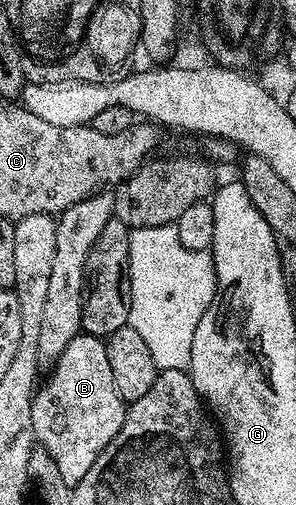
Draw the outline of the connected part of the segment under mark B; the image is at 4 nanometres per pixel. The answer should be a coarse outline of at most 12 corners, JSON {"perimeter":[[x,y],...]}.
{"perimeter":[[80,331],[35,390],[36,442],[85,479],[128,406],[104,338]]}

